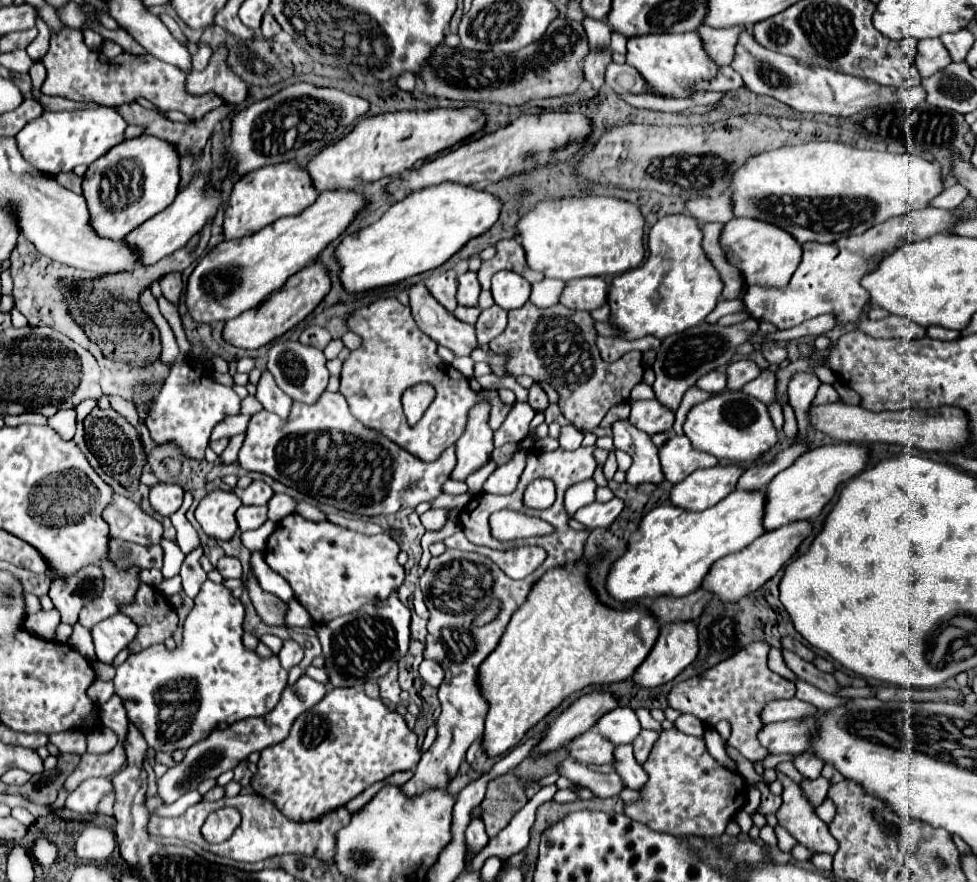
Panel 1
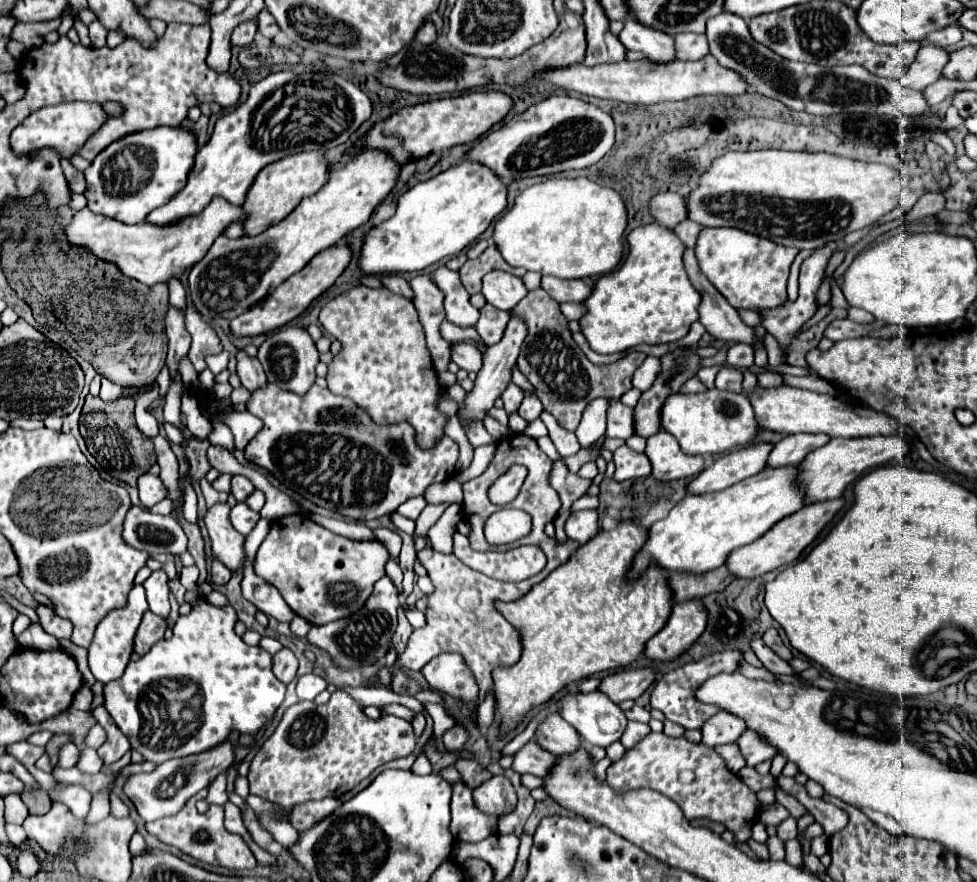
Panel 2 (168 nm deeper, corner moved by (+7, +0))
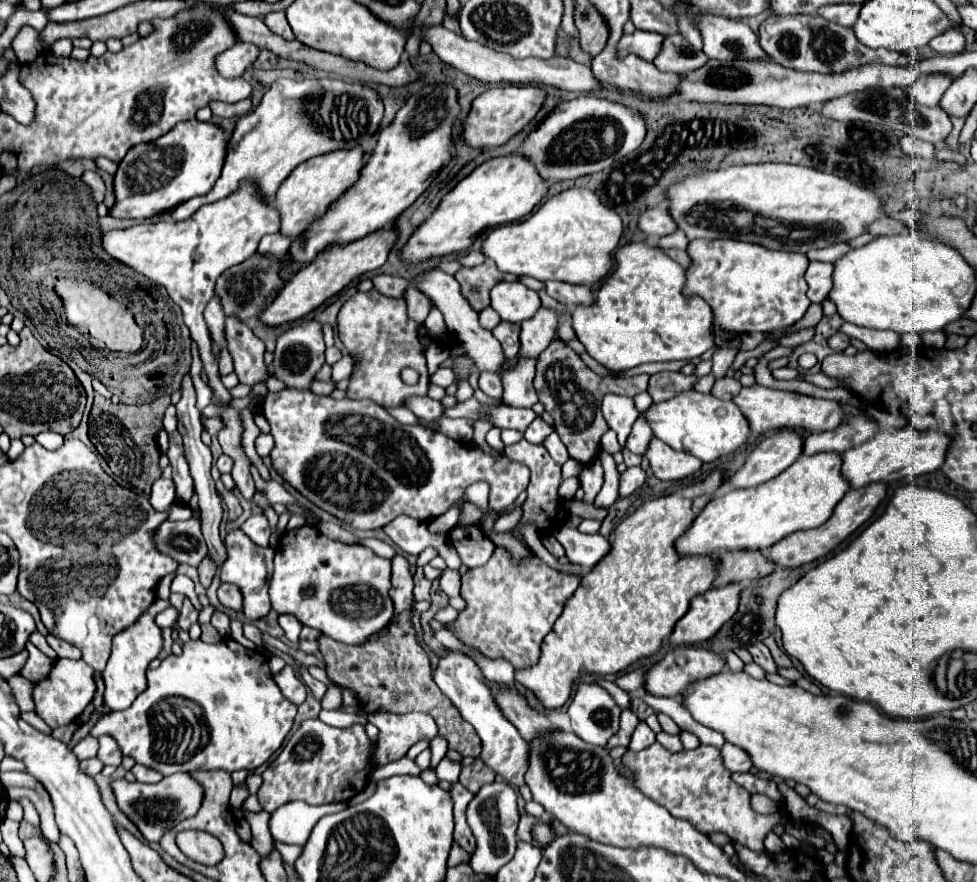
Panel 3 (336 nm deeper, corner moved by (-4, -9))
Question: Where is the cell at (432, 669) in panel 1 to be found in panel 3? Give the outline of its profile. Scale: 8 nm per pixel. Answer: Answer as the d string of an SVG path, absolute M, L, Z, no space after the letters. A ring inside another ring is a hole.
M447 649L447 653L443 655L435 669L435 683L455 703L461 717L469 721L477 735L481 737L483 743L481 759L485 761L485 765L493 769L497 775L501 775L509 785L515 787L525 785L523 773L527 771L527 741L519 735L515 725L511 725L503 717L503 713L499 713L495 701L491 701L491 691L487 689L487 685L483 685L483 673L477 667L477 663L459 651Z

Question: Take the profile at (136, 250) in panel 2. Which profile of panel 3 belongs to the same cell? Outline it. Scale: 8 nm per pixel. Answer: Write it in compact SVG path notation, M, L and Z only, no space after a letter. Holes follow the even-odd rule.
M241 181L239 189L227 195L221 201L203 205L185 221L159 221L159 223L141 223L123 231L109 231L103 235L103 249L117 261L135 269L143 277L151 279L157 285L163 285L169 297L181 307L185 325L191 329L191 339L197 343L199 357L203 363L203 373L207 375L207 385L213 391L213 403L221 403L221 421L223 427L217 435L219 445L225 455L229 455L233 463L233 479L243 493L245 499L253 499L255 483L249 473L251 461L247 459L241 435L243 421L241 411L233 409L231 393L221 383L219 375L219 359L213 353L213 341L203 319L203 309L215 295L215 281L231 267L247 261L255 255L259 239L267 233L277 233L281 227L281 215L275 207L269 207L269 199L263 199L257 193L257 187L251 181Z

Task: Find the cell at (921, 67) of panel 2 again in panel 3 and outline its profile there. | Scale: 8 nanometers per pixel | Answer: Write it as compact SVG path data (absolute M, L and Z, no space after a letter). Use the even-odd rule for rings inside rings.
M919 77L919 81L915 81L915 85L911 85L907 89L907 95L913 103L919 103L925 107L935 107L935 105L939 105L939 101L949 85L951 85L951 81L943 81L943 77Z

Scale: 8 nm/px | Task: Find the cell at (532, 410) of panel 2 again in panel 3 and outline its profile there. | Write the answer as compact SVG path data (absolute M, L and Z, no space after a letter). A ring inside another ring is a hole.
M535 417L535 421L527 427L525 431L525 439L531 441L531 443L543 443L549 435L553 433L553 427L549 423L545 423L541 417Z

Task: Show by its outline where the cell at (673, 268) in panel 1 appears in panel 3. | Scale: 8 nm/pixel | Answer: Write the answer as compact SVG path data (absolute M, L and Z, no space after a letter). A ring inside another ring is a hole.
M629 243L625 247L619 247L615 251L615 269L611 275L607 275L595 295L595 301L593 305L577 305L575 311L573 311L573 329L575 329L575 335L577 339L585 345L585 351L597 361L601 363L603 367L607 367L609 371L625 371L625 369L633 369L637 365L643 365L643 363L651 363L651 361L679 361L679 359L695 359L695 357L701 357L707 349L713 349L715 347L715 341L713 341L713 317L711 317L711 309L707 309L707 303L705 301L687 301L687 297L683 297L681 289L683 289L683 281L685 281L685 269L675 263L673 259L669 259L663 249L657 249L657 247L647 247L645 243Z

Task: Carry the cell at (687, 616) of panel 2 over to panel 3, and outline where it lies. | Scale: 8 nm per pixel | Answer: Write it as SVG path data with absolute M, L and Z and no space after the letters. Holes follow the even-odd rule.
M731 583L711 587L709 591L693 597L689 611L675 625L669 641L675 645L689 645L711 639L723 627L723 623L735 615L741 591L743 587L739 583Z

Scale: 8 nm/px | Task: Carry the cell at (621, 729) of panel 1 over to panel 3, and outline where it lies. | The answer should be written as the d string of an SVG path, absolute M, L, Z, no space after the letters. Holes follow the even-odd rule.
M581 683L567 709L567 715L577 737L591 745L605 747L609 737L619 729L621 707L603 687Z

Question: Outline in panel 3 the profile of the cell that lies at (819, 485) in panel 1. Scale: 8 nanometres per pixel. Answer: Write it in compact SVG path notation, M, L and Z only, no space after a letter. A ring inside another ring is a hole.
M907 425L905 429L901 427L897 431L881 431L871 441L843 453L843 475L855 489L869 485L871 481L899 481L903 477L919 477L923 473L941 469L949 445L951 437L947 433L919 431L913 425Z

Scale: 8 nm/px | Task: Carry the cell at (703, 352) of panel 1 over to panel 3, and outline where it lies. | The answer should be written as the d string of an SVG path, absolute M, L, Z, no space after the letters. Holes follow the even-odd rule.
M639 417L627 437L627 443L625 443L625 449L629 449L631 453L637 453L637 455L643 455L645 453L645 447L649 445L653 433L647 425L647 421L643 421L643 417Z

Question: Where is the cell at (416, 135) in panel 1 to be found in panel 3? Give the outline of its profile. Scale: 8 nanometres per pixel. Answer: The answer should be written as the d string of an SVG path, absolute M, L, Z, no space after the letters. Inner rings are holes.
M497 87L497 89L489 89L473 101L471 113L465 119L465 141L471 147L499 147L499 145L505 145L513 135L517 135L521 129L527 127L527 123L539 113L543 103L545 103L545 91L539 89L539 87Z

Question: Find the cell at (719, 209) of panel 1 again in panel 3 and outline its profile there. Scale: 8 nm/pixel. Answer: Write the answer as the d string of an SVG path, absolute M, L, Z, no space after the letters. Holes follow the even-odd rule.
M655 207L655 209L647 209L637 223L639 231L643 231L645 235L655 235L655 237L663 237L669 235L675 229L675 221L671 221L671 217L667 217L667 207Z

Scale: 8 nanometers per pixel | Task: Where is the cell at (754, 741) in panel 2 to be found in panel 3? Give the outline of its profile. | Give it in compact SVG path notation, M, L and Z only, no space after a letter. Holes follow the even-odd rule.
M723 745L721 747L721 757L723 757L723 765L729 771L751 771L751 759L747 757L747 753L743 753L737 745Z

